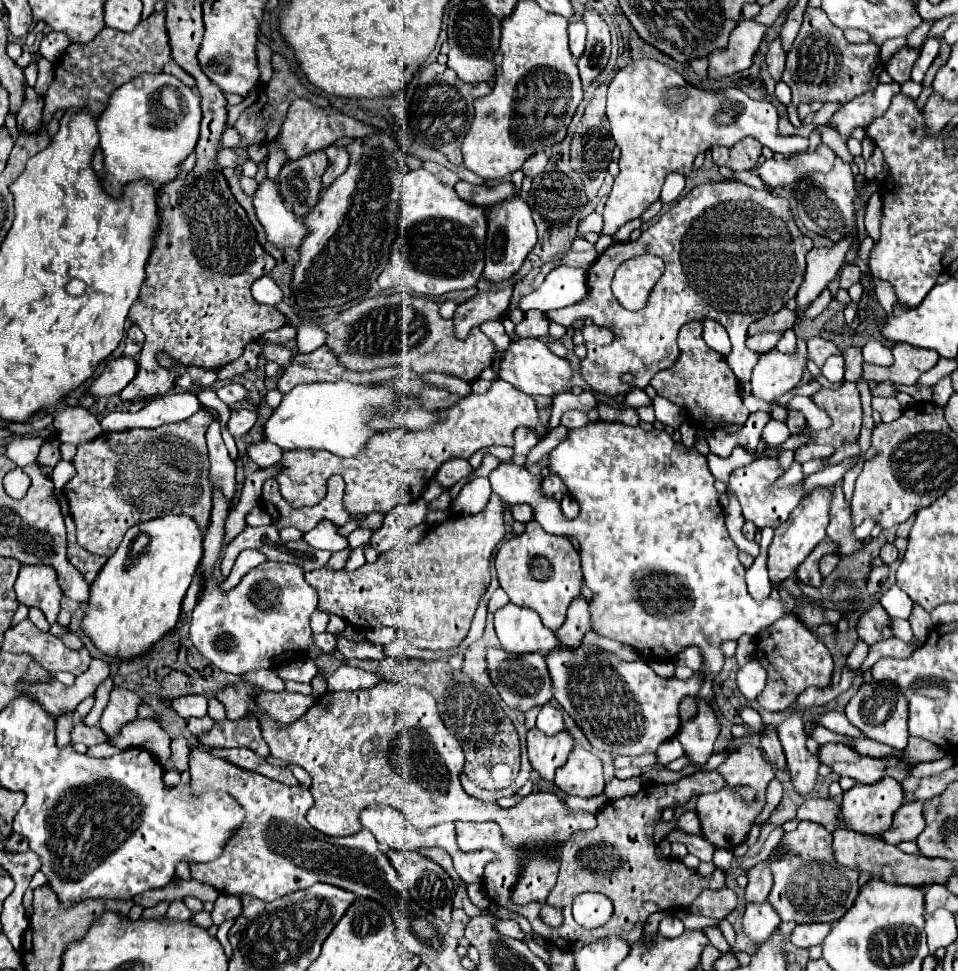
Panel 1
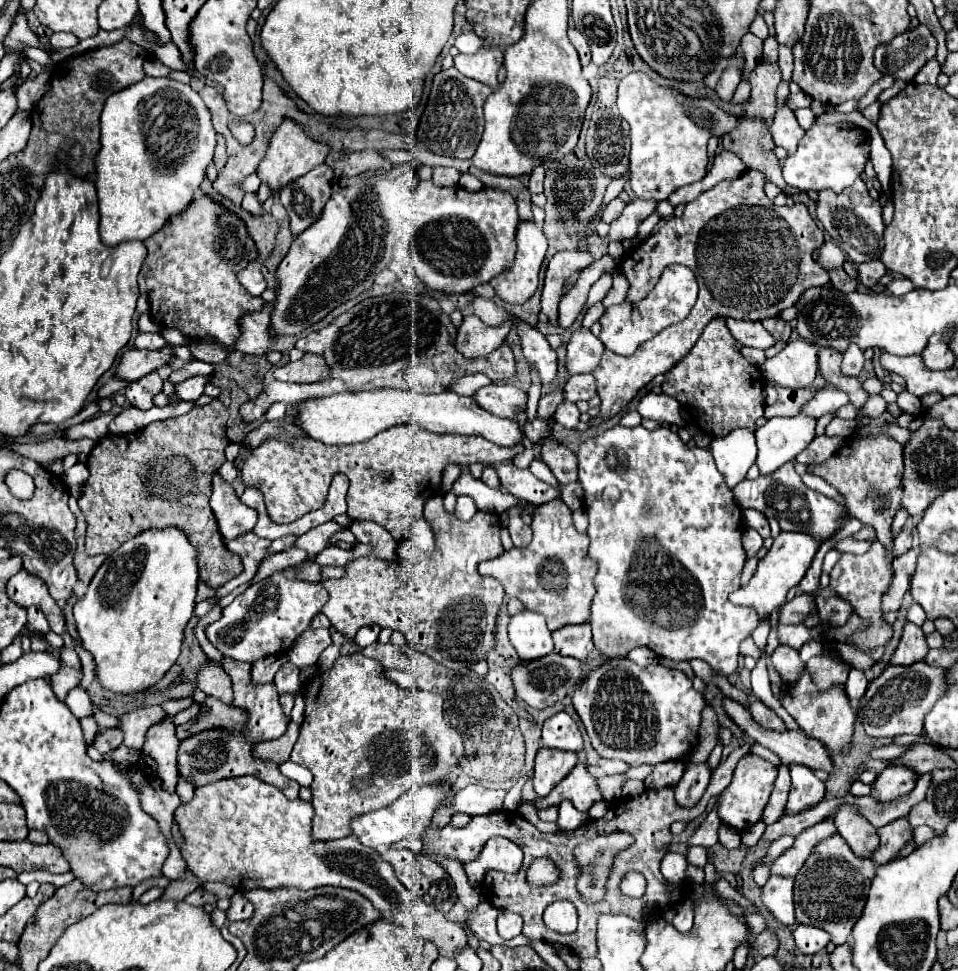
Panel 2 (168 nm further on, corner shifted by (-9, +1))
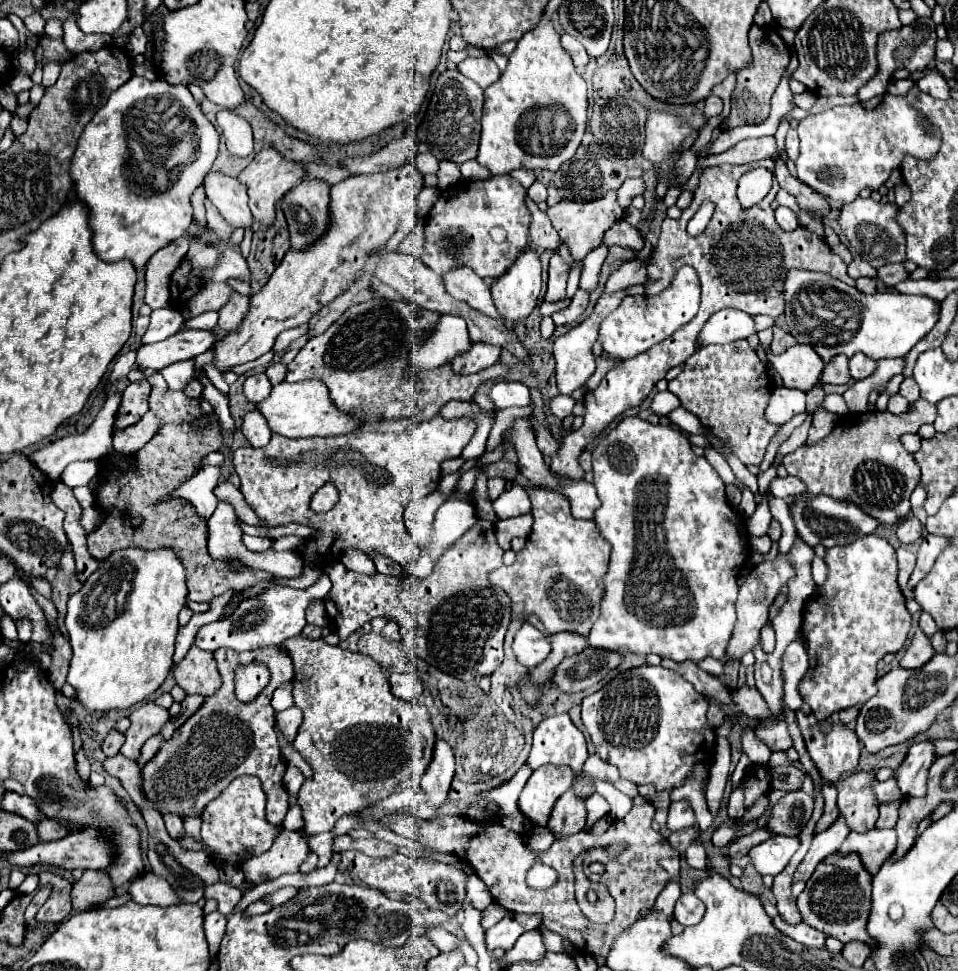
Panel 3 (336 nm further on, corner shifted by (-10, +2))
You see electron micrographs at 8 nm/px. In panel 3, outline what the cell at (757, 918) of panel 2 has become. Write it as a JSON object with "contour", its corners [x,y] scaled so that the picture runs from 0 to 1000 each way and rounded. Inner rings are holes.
{"contour":[[[812,942],[806,946],[806,950],[810,956],[813,956],[817,962],[822,962],[824,966],[828,966],[830,970],[838,972],[840,976],[859,976],[861,974],[861,962],[842,954],[840,950],[834,950],[832,954],[824,954],[819,952],[817,946]]]}

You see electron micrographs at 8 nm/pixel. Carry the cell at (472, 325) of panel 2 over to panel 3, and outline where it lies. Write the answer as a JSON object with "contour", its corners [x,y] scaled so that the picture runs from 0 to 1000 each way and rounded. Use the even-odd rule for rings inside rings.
{"contour":[[[492,352],[490,360],[473,371],[473,381],[479,385],[494,385],[506,381],[521,371],[521,365],[523,365],[521,356],[513,356],[506,352]]]}

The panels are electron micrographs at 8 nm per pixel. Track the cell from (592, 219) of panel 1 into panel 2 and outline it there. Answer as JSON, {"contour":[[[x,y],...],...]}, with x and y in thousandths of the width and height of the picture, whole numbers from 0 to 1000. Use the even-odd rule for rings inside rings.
{"contour":[[[643,203],[643,205],[639,205],[637,209],[635,209],[635,213],[630,215],[630,219],[628,219],[628,228],[633,228],[633,230],[639,230],[647,219],[649,219],[649,215],[653,213],[653,209],[647,205],[647,203]]]}

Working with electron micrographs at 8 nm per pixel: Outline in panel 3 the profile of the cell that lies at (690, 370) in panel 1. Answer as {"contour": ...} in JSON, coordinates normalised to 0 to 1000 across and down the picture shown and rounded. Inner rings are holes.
{"contour":[[[780,350],[728,358],[713,375],[713,383],[698,393],[698,404],[703,404],[711,412],[711,418],[723,424],[740,445],[759,453],[765,468],[778,480],[796,476],[801,457],[811,439],[796,430],[805,408],[805,393],[799,375],[792,371],[788,360],[784,360]]]}

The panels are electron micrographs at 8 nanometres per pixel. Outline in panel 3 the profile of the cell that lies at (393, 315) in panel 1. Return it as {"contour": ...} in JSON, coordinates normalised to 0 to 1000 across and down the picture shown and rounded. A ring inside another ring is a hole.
{"contour":[[[389,307],[366,315],[343,340],[320,350],[320,354],[302,375],[297,391],[335,391],[343,400],[346,412],[362,424],[387,422],[387,426],[400,426],[402,433],[423,428],[433,433],[448,433],[458,426],[467,414],[490,414],[500,395],[527,389],[533,381],[531,375],[519,373],[504,383],[483,387],[471,383],[471,373],[465,373],[458,379],[439,383],[435,393],[427,389],[427,365],[431,365],[431,360],[435,360],[446,350],[446,346],[452,344],[458,327],[460,325],[456,321],[437,317],[425,309]]]}

